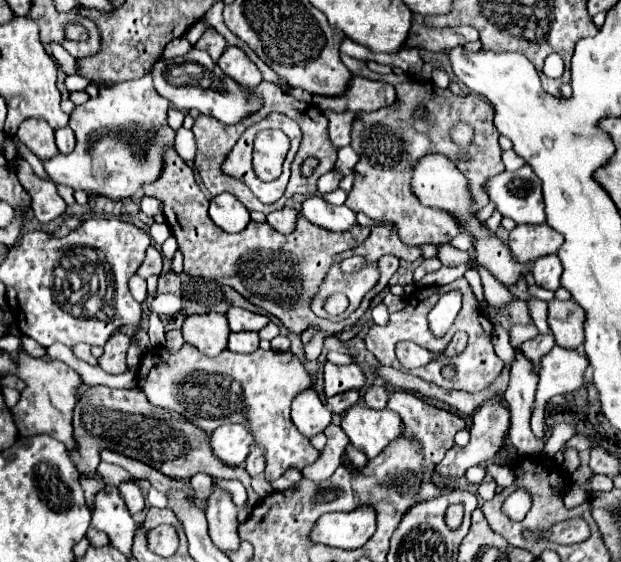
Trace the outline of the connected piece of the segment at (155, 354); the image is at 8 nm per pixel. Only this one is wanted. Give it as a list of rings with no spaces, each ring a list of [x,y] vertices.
[[[184,344],[176,354],[170,354],[166,348],[152,348],[142,356],[138,388],[144,390],[152,404],[182,414],[208,434],[220,424],[248,424],[256,442],[266,448],[264,476],[268,482],[280,478],[290,466],[302,470],[320,456],[310,440],[296,432],[290,420],[292,400],[310,388],[310,376],[292,352],[258,348],[252,354],[236,354],[224,350],[220,356],[208,358],[192,344]]]

